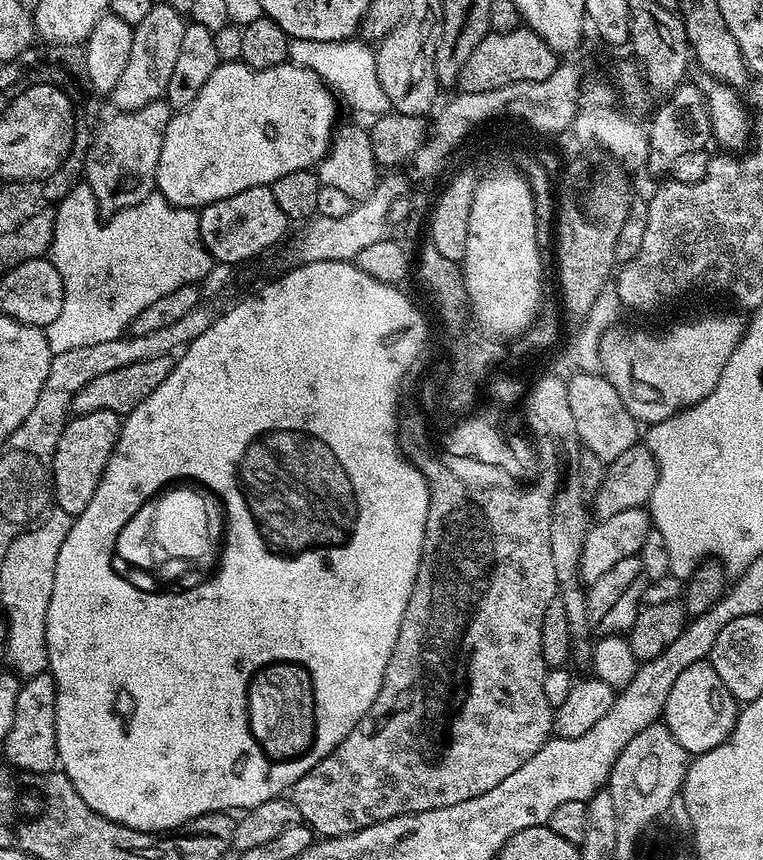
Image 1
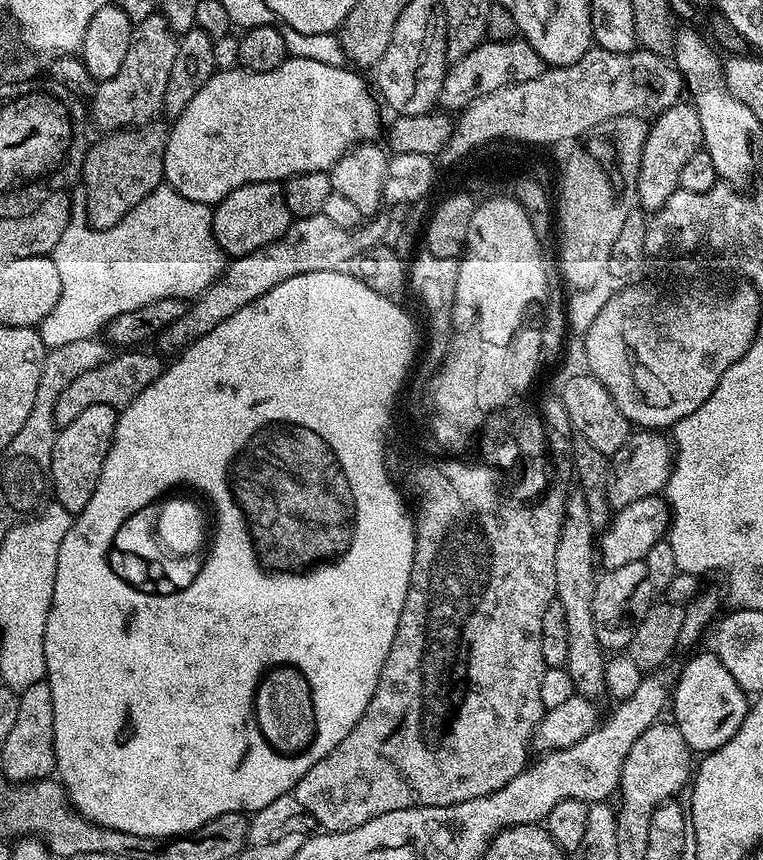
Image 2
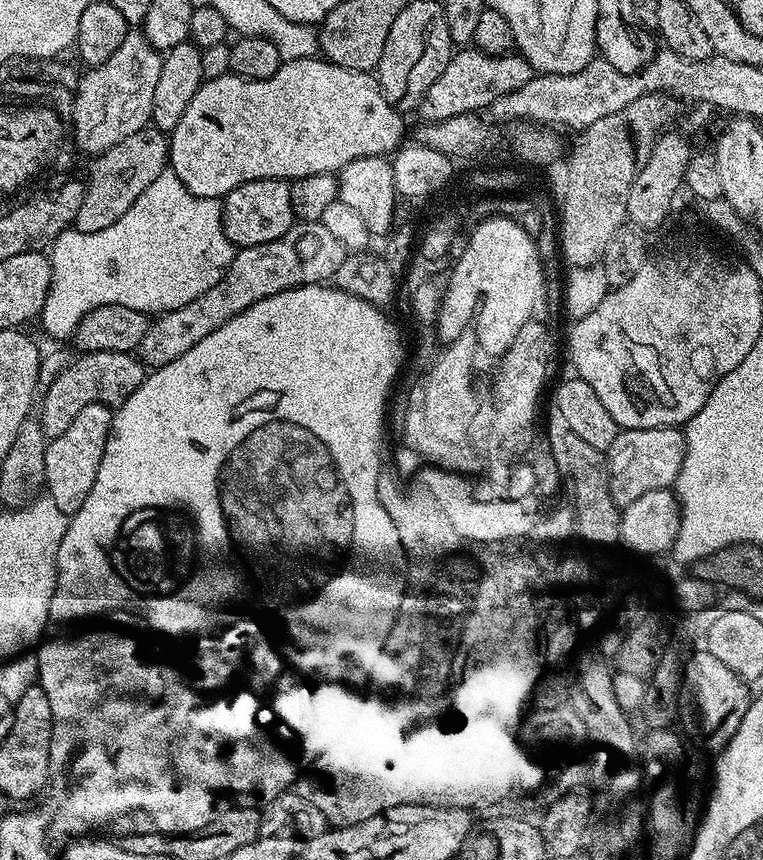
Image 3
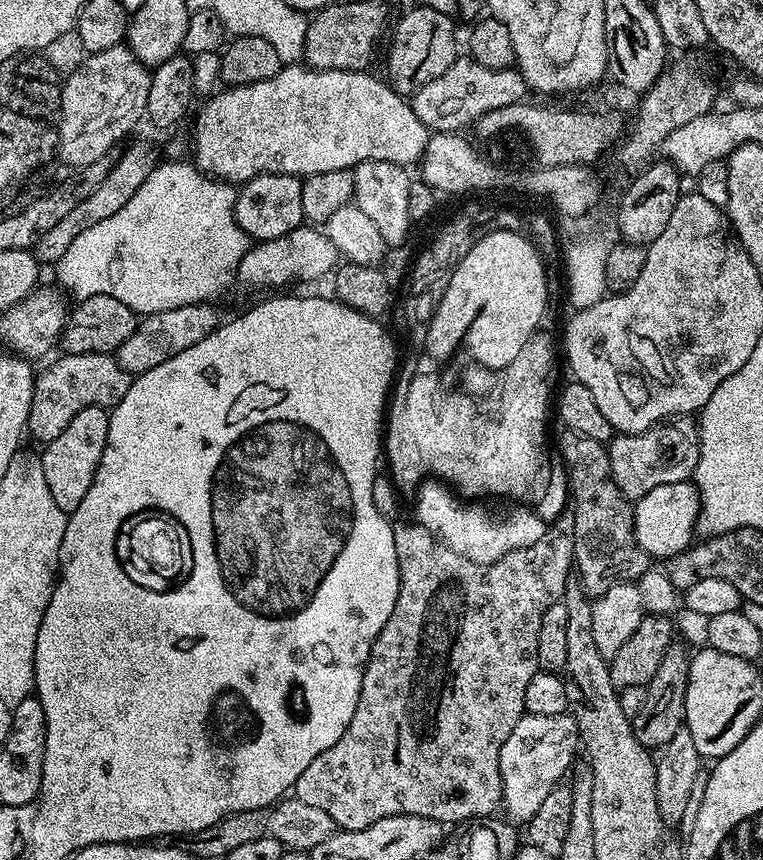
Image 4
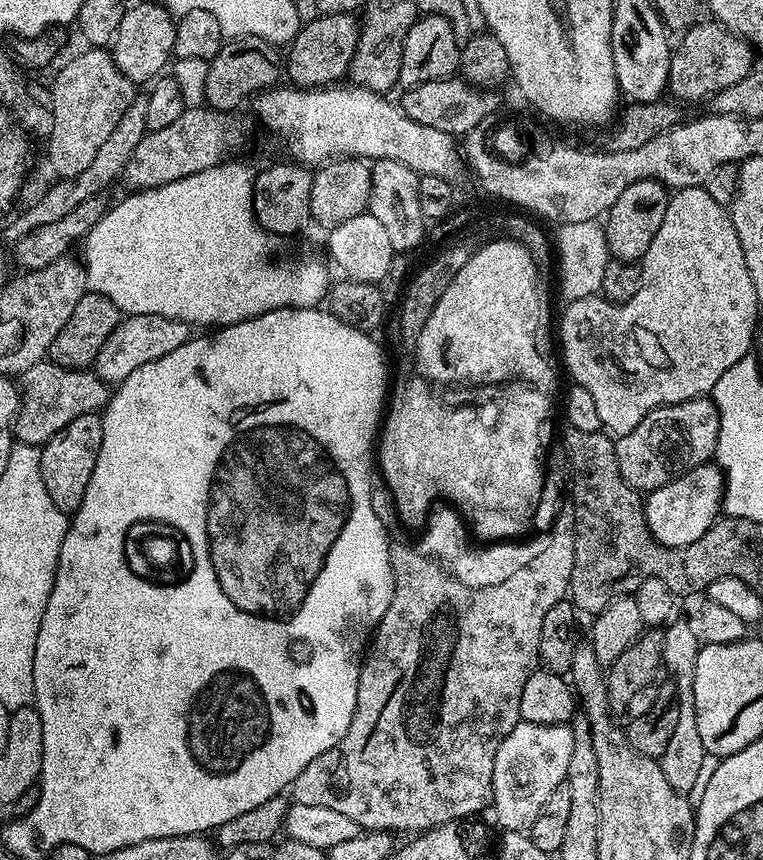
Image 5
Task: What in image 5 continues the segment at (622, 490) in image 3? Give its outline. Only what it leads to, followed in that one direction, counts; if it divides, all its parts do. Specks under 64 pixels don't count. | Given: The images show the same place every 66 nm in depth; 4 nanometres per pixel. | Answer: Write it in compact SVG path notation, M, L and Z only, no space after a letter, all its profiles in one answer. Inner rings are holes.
M708 396L693 400L664 404L650 410L630 434L615 437L616 461L622 478L641 494L647 494L670 483L689 468L713 459L720 429L720 415L716 404Z

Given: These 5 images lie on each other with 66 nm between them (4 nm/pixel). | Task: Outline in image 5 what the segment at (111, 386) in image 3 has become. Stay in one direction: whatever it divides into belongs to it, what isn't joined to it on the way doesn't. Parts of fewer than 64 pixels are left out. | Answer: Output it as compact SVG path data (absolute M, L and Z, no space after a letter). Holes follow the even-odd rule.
M45 358L18 377L20 409L12 421L12 435L19 443L42 446L66 422L74 422L82 414L99 413L107 408L110 395L109 385L101 376L88 368L63 368Z

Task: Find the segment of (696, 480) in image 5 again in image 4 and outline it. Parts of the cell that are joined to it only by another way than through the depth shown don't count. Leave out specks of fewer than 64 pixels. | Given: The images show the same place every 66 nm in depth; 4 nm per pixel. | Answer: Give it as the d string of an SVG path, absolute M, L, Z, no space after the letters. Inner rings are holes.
M688 480L682 483L663 483L635 501L633 512L635 538L640 548L653 559L669 560L693 543L697 518L700 516L700 492L695 483Z

